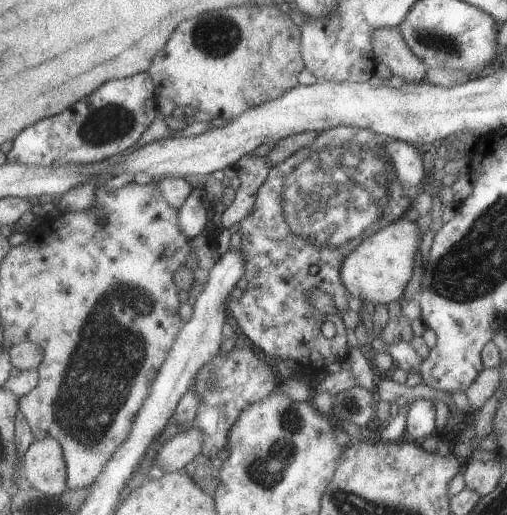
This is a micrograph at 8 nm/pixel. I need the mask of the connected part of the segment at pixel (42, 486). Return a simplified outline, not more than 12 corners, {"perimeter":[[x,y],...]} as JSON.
{"perimeter":[[35,439],[23,453],[25,479],[44,496],[67,490],[55,439]]}

